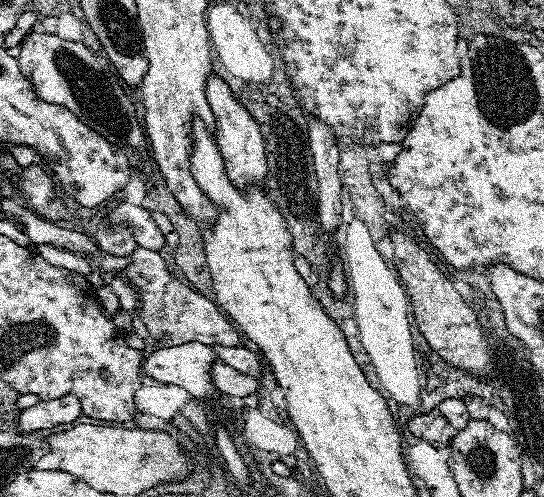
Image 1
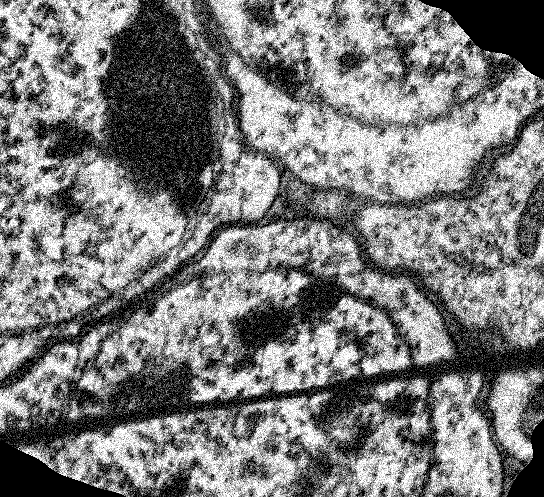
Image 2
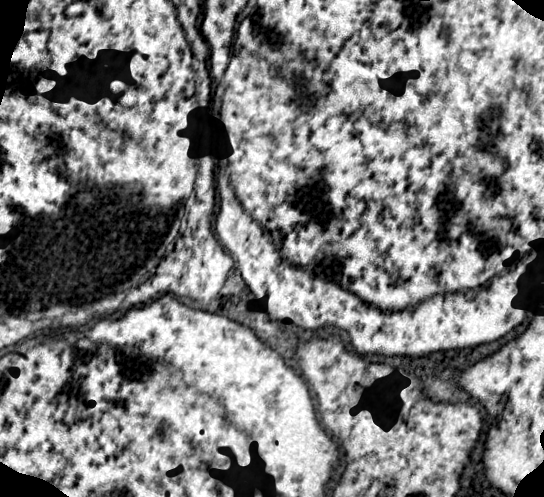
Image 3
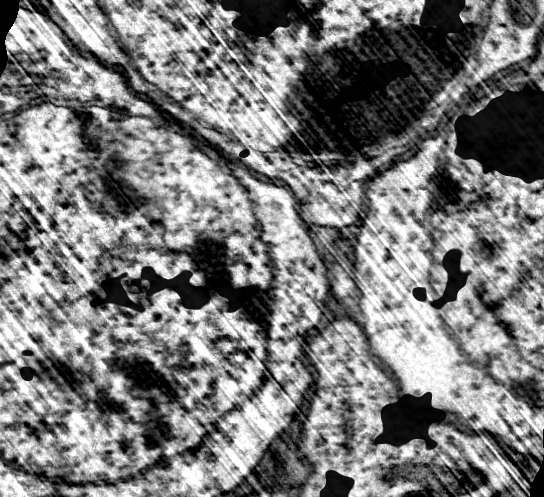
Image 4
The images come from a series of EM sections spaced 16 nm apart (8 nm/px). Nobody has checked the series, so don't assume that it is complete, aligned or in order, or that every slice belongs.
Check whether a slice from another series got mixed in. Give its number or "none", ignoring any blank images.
1

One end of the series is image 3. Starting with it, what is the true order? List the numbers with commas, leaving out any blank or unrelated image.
3, 4, 2

